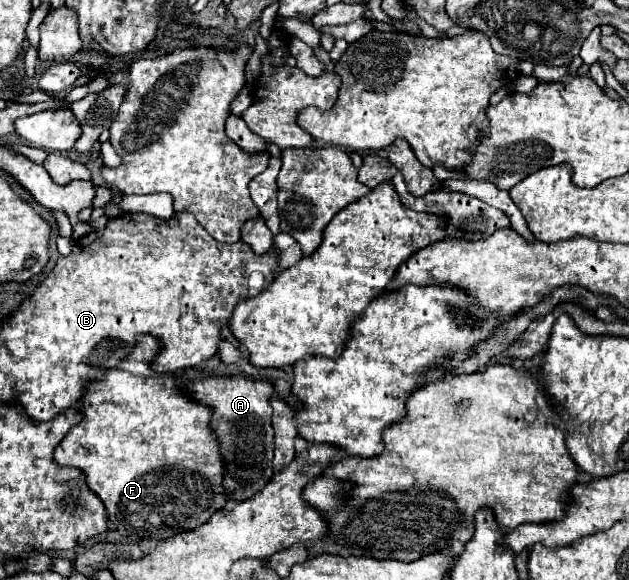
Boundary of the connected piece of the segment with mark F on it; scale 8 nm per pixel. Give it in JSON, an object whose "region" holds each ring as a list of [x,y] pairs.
{"region":[[[137,337],[137,345],[127,361],[85,389],[81,407],[85,419],[65,435],[55,451],[55,461],[59,465],[85,471],[89,489],[103,499],[109,521],[115,525],[119,535],[139,545],[145,541],[159,543],[177,533],[191,531],[209,521],[209,517],[227,503],[223,487],[225,463],[215,431],[211,429],[213,409],[189,397],[183,389],[185,383],[175,377],[175,373],[157,373],[153,369],[153,359],[159,351],[161,341],[157,337]]]}

